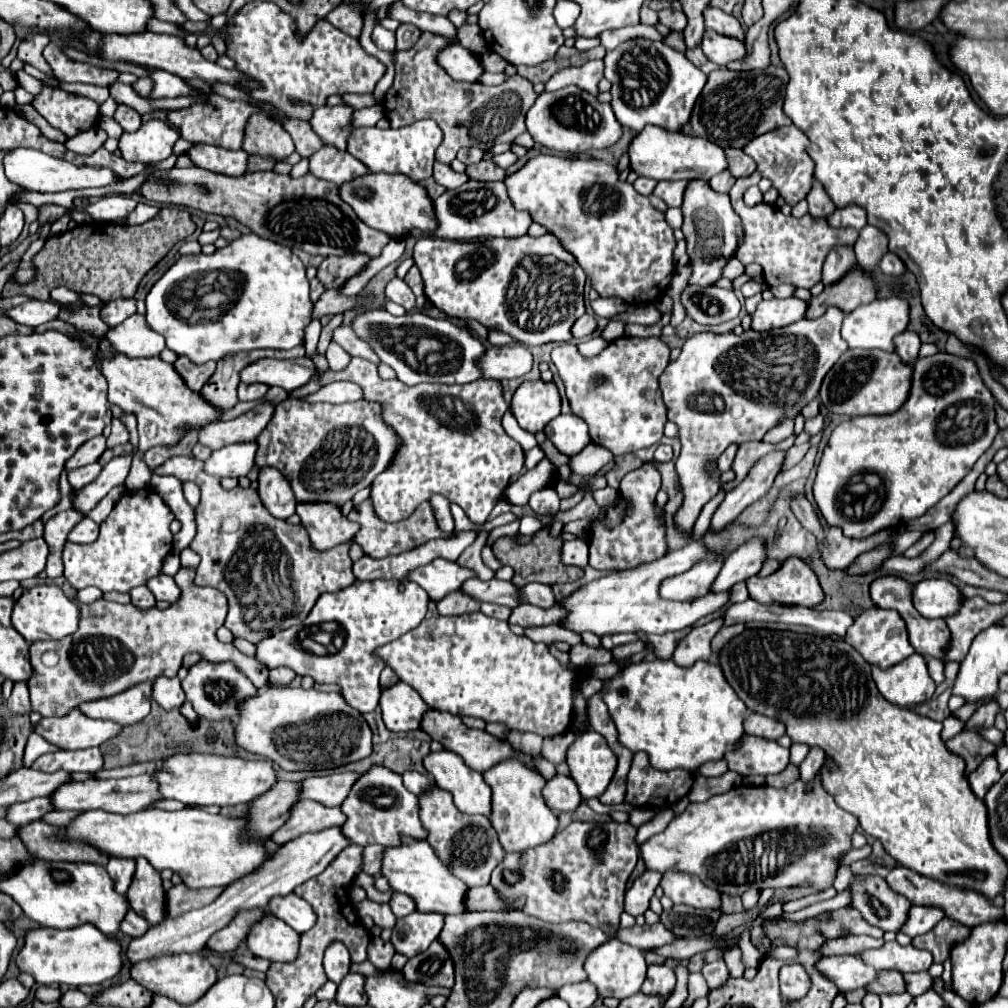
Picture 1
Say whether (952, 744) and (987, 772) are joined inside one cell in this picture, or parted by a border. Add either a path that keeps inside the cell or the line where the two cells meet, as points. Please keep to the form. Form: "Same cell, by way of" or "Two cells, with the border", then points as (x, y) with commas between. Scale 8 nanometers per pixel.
Two cells, with the border (968, 776), (970, 776), (972, 772), (975, 772), (979, 768), (979, 765), (982, 765), (982, 762), (986, 760), (987, 757), (996, 756)

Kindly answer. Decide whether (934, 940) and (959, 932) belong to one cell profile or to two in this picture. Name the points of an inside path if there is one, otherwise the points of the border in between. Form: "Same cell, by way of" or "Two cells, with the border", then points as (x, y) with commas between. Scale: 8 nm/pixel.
Same cell, by way of (946, 938)

